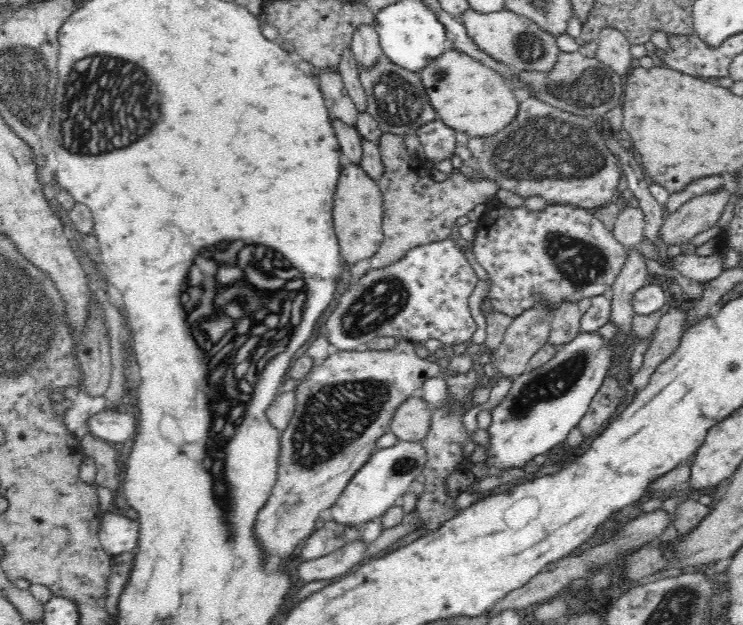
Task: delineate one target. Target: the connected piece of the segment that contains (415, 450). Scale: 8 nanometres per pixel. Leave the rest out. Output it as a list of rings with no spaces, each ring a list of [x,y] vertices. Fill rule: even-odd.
[[[398,440],[394,446],[376,448],[364,466],[352,476],[340,493],[340,497],[330,508],[332,517],[345,525],[362,525],[374,519],[378,520],[390,507],[396,506],[401,497],[409,491],[410,483],[421,475],[427,464],[427,450],[420,442]]]

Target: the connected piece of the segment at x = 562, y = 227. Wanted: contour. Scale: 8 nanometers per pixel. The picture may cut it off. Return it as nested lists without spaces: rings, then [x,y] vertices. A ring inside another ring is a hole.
[[[550,204],[544,210],[532,211],[525,205],[516,208],[502,205],[495,210],[486,210],[477,221],[472,260],[478,262],[492,279],[487,297],[490,307],[511,317],[522,314],[536,301],[542,306],[549,304],[554,310],[564,299],[587,301],[590,297],[608,294],[628,260],[629,248],[620,244],[613,232],[588,209]]]

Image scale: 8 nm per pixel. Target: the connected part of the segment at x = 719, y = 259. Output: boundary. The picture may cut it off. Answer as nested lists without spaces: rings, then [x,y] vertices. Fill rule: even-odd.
[[[680,253],[672,258],[673,268],[702,284],[717,278],[724,272],[724,260],[726,260],[724,253],[705,257]]]

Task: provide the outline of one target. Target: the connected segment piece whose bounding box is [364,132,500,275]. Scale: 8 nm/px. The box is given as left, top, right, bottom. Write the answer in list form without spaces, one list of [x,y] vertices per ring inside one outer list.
[[[382,132],[377,145],[381,166],[383,166],[377,183],[383,198],[381,231],[384,234],[384,240],[375,253],[366,259],[364,275],[370,270],[380,270],[402,260],[408,250],[416,246],[449,239],[457,218],[466,216],[478,204],[484,205],[500,189],[497,188],[496,182],[486,180],[483,175],[478,180],[471,180],[461,172],[452,173],[442,182],[420,178],[420,174],[412,168],[412,164],[416,164],[418,158],[408,154],[403,134]]]

